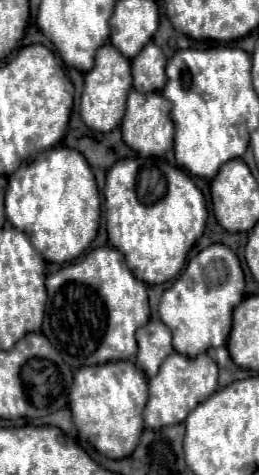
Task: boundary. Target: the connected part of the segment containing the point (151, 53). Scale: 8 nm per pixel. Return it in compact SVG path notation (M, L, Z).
M149 42L133 60L131 60L131 74L133 74L133 88L147 94L159 92L163 88L165 78L165 64L167 58L155 42Z

